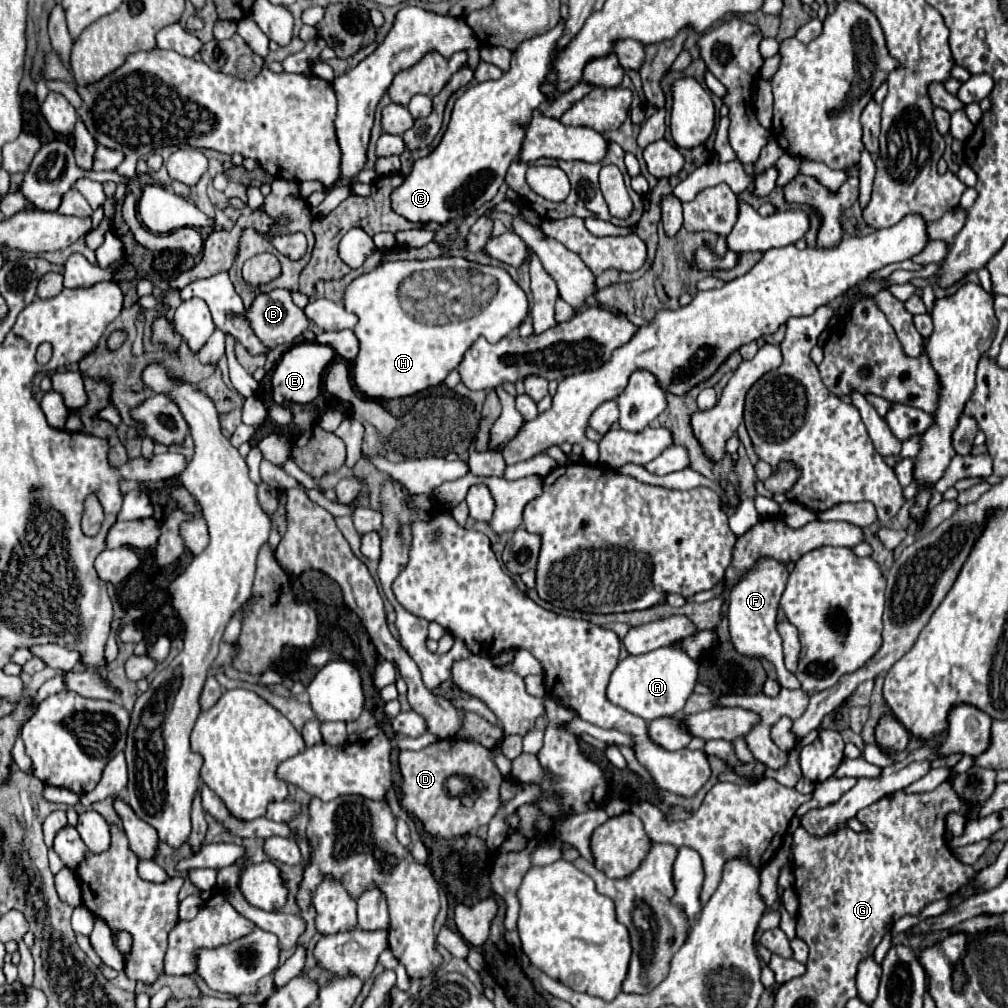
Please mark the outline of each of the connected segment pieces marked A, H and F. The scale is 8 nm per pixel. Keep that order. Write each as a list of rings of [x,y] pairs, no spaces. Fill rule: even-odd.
[[[660,647],[644,655],[628,655],[612,673],[608,685],[608,701],[642,717],[644,721],[654,721],[658,717],[680,715],[686,699],[694,691],[698,677],[698,663],[690,659],[684,651],[676,647]]]
[[[450,256],[448,259],[426,259],[426,261],[384,261],[370,273],[356,277],[344,291],[344,307],[358,315],[358,325],[354,327],[356,339],[360,341],[360,351],[352,365],[352,379],[356,389],[372,399],[396,399],[414,395],[428,387],[434,387],[446,379],[446,375],[458,367],[466,349],[484,335],[490,343],[500,341],[512,329],[516,329],[528,315],[526,293],[512,281],[512,277],[491,265],[480,265],[463,257]],[[412,273],[422,273],[422,287],[426,287],[426,315],[424,321],[416,321],[402,311],[398,303],[398,285]]]
[[[760,559],[756,567],[740,579],[740,583],[730,591],[730,607],[728,607],[728,621],[730,621],[730,635],[732,643],[738,653],[748,657],[760,657],[766,655],[772,665],[776,667],[778,681],[784,689],[800,689],[800,681],[784,667],[782,659],[782,639],[776,631],[776,609],[780,595],[786,587],[788,571],[782,563],[774,559]]]

